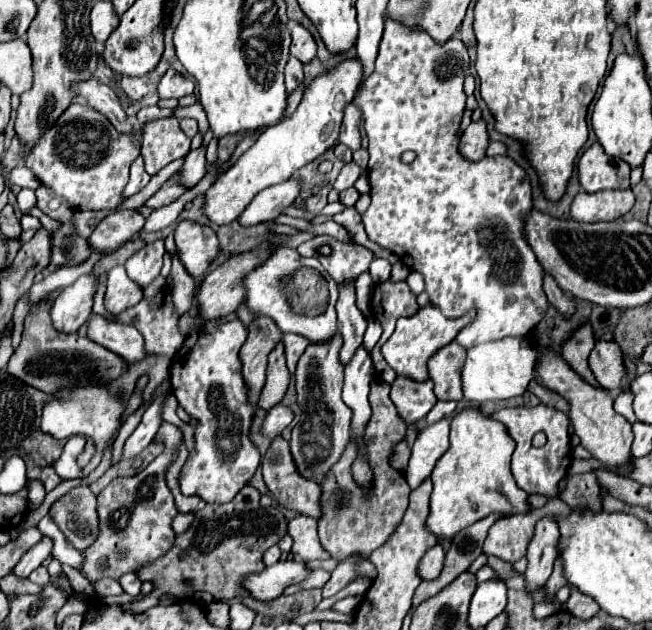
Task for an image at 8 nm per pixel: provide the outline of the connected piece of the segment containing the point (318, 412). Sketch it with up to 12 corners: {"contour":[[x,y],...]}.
{"contour":[[341,336],[297,364],[291,454],[321,484],[351,440]]}

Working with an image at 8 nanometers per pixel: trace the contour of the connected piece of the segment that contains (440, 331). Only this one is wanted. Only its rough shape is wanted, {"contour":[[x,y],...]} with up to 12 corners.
{"contour":[[433,304],[399,318],[387,364],[417,382],[427,360],[475,318],[449,320]]}

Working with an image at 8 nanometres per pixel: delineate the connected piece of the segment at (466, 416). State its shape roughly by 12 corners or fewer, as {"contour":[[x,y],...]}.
{"contour":[[467,408],[431,482],[437,540],[491,512],[527,512],[515,442]]}

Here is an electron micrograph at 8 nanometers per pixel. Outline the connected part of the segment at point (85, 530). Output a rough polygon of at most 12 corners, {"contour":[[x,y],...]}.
{"contour":[[73,488],[51,516],[79,550],[99,536],[97,498]]}

